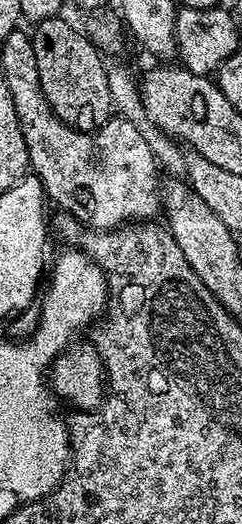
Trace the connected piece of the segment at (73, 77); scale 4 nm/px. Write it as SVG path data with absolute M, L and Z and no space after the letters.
M64 16L43 18L35 23L31 31L34 44L34 56L38 60L38 80L42 80L42 92L50 104L50 108L70 128L95 132L106 125L114 111L110 96L110 87L107 84L109 67L104 66L105 59L101 51L96 49L96 43L88 37L83 29L75 30Z

